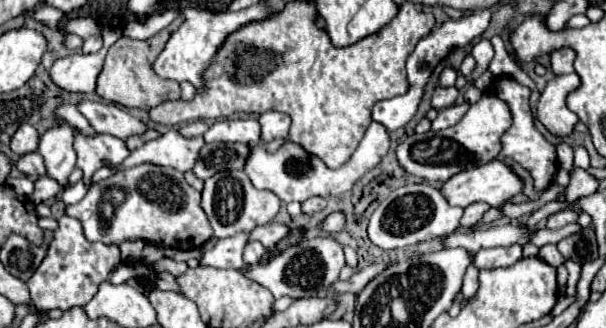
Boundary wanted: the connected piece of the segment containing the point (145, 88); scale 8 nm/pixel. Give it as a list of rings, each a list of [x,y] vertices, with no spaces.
[[[179,16],[165,30],[161,30],[159,34],[155,34],[153,38],[149,38],[145,42],[135,42],[135,40],[125,38],[125,36],[119,38],[109,48],[109,54],[105,58],[105,66],[103,66],[99,80],[97,80],[97,94],[107,102],[115,102],[115,104],[121,104],[125,108],[147,108],[147,110],[155,108],[157,104],[167,102],[167,100],[179,100],[181,98],[179,82],[157,76],[153,70],[153,62],[163,52],[167,40],[183,24],[183,20],[185,18]]]

